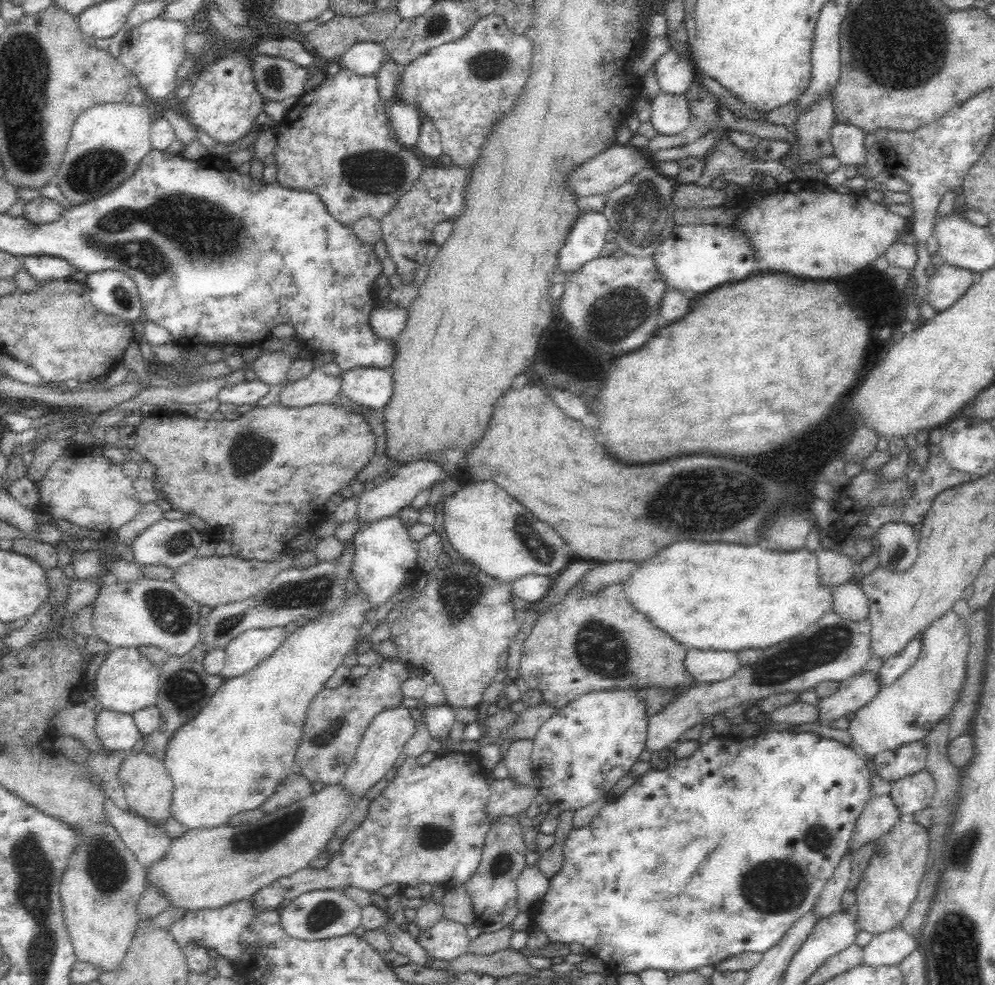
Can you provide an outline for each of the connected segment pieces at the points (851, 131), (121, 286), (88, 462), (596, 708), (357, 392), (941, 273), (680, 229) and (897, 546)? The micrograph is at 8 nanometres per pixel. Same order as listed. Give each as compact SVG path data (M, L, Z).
M835 120L830 128L830 142L834 145L834 154L842 165L860 166L864 164L867 150L864 149L864 133L853 124Z
M103 270L86 274L83 281L89 300L97 311L132 322L142 314L142 306L133 279L122 272Z
M102 444L68 446L45 472L38 484L38 511L54 518L68 520L76 526L113 534L128 524L143 505L138 500L133 481L122 473L121 465L113 464L102 455Z
M638 690L592 691L576 697L557 709L532 740L532 765L536 769L534 786L546 797L548 806L558 807L561 811L576 812L596 800L609 797L614 786L629 774L646 750L647 728L645 697Z
M356 367L340 374L340 390L350 400L370 409L383 410L393 393L389 368Z
M941 262L936 265L936 274L930 276L925 301L937 313L947 310L955 304L973 284L973 273L970 270L957 268Z
M692 224L676 225L653 256L656 269L663 281L667 282L668 290L676 289L677 292L694 296L758 272L760 264L754 252L750 233L742 225Z
M886 522L876 532L878 542L878 553L880 553L879 566L883 566L888 570L902 571L908 570L919 554L918 544L914 536L912 524L897 524L895 522Z

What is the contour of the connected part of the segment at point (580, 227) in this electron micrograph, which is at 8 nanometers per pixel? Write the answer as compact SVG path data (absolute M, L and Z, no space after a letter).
M588 210L572 224L564 246L559 250L557 267L571 275L598 258L604 250L609 222L601 211Z

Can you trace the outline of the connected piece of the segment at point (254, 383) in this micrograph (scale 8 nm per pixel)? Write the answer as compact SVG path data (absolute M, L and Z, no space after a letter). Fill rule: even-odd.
M258 379L242 381L232 386L226 386L217 394L221 404L231 404L237 407L243 405L256 406L270 390L270 385Z

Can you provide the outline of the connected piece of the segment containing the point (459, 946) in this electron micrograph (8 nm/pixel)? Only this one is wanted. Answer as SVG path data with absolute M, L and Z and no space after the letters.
M443 918L429 929L420 929L417 943L436 960L454 960L468 954L470 937L466 925Z

